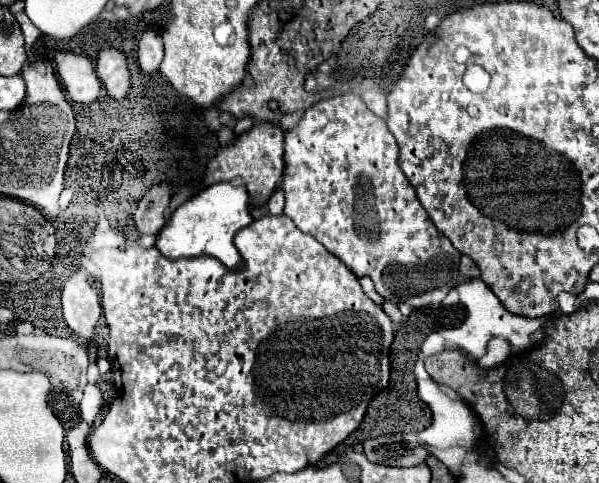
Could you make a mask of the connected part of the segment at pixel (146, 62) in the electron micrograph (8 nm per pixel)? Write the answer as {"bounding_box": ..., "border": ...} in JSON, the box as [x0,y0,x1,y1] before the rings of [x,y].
{"bounding_box":[138,30,164,72],"border":[[[153,30],[145,31],[138,40],[138,64],[144,72],[156,72],[164,57],[162,37]]]}

